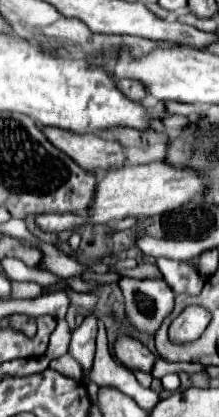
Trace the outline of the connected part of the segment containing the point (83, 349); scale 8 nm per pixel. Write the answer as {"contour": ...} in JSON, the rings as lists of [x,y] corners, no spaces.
{"contour":[[[89,315],[71,335],[69,353],[85,371],[91,371],[91,367],[93,367],[95,337],[97,337],[97,319],[89,317]]]}

